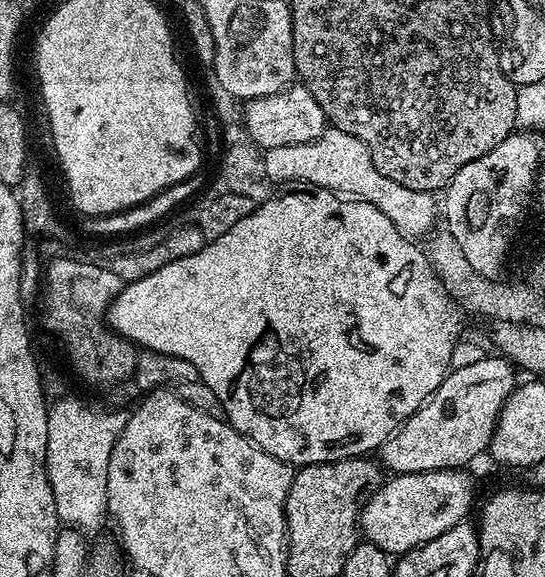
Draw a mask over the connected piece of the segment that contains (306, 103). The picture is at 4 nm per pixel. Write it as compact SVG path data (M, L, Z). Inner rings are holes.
M300 83L291 84L276 95L264 95L241 106L240 121L245 125L248 135L262 151L272 147L292 147L300 143L312 143L326 132L328 122L320 103Z

